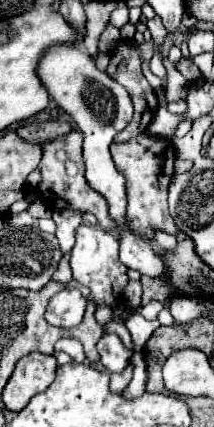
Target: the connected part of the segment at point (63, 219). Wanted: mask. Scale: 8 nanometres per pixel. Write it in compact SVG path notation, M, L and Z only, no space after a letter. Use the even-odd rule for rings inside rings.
M60 210L52 214L54 222L56 222L56 238L60 242L62 248L72 248L74 246L74 230L82 224L82 220L74 220L74 212L72 210Z

